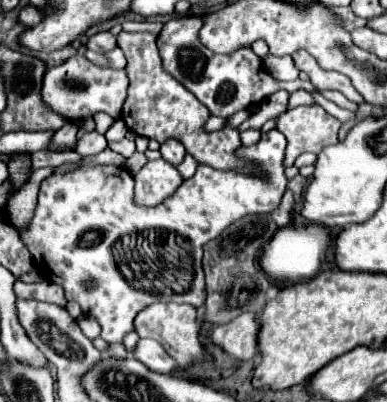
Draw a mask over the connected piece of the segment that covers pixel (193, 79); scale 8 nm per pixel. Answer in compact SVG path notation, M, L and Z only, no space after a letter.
M200 16L170 18L158 36L158 52L162 56L162 68L166 68L168 74L172 74L186 90L190 90L214 116L228 118L238 110L262 102L276 90L282 90L278 88L280 80L272 78L262 68L262 62L250 48L242 48L230 56L208 52L208 48L198 40L200 26Z

